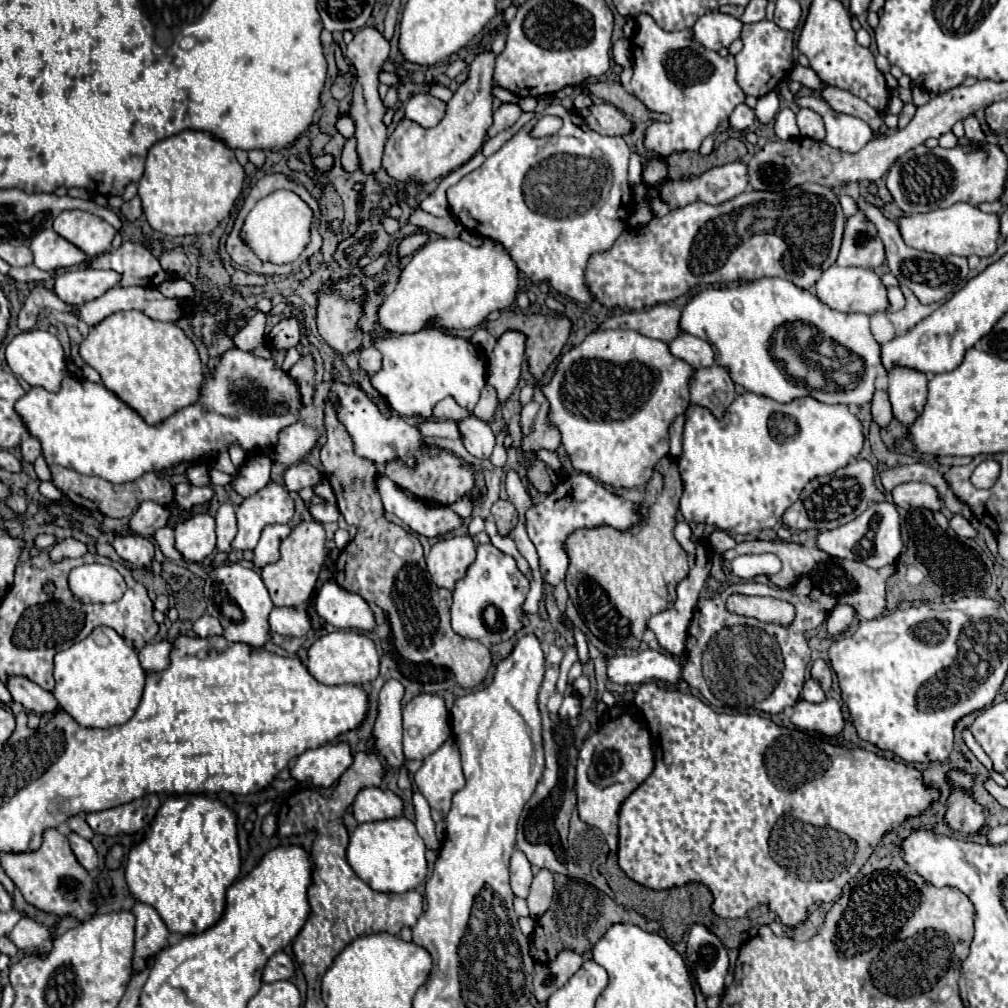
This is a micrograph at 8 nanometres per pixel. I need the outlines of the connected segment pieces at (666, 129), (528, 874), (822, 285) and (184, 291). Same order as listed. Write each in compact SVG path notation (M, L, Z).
M648 14L636 18L636 36L632 38L634 76L632 92L650 110L668 114L670 122L654 120L646 128L644 146L660 156L672 152L698 150L700 144L718 130L720 122L744 102L744 92L736 84L734 56L720 56L692 40L692 30L666 32Z
M514 850L510 860L510 884L512 884L512 892L518 898L528 898L532 884L532 868L528 858L520 850Z
M834 264L816 282L816 296L826 306L830 306L832 310L838 310L838 312L860 312L860 314L872 316L876 312L886 312L890 308L886 286L882 284L880 276L868 268L842 268L842 266Z
M168 278L166 282L162 282L158 286L158 290L168 298L174 298L174 296L178 296L178 298L194 298L196 296L196 286L190 284L188 280L184 280L184 278Z

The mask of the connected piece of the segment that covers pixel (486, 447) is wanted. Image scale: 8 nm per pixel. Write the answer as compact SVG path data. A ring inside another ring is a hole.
M470 414L462 420L458 420L456 424L458 424L458 432L462 434L462 442L464 442L466 450L474 458L484 460L484 458L492 456L492 450L496 446L496 434L488 426L488 422Z

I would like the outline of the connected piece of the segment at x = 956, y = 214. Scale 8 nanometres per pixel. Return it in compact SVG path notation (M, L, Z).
M958 202L950 208L926 212L920 216L906 216L898 220L900 232L904 236L904 242L916 250L932 252L938 256L958 254L958 256L990 256L998 250L1002 234L1000 234L1000 216L998 214L986 214L976 206Z

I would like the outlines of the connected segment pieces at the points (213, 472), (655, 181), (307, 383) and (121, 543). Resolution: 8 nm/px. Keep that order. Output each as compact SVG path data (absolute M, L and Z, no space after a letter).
M210 468L209 477L210 477L210 482L213 485L226 486L234 479L235 475L226 474L221 471L218 471L215 468Z
M652 158L646 162L642 170L642 182L646 186L660 186L662 182L666 182L666 178L668 178L668 166L664 158Z
M310 352L302 354L300 360L290 368L290 376L300 384L300 394L304 400L304 406L308 406L312 402L314 396L314 356Z
M138 534L116 536L110 544L124 562L130 562L134 566L148 566L154 558L154 544Z

